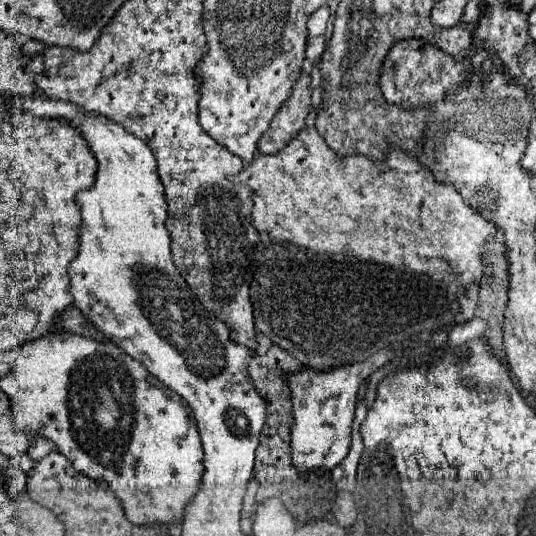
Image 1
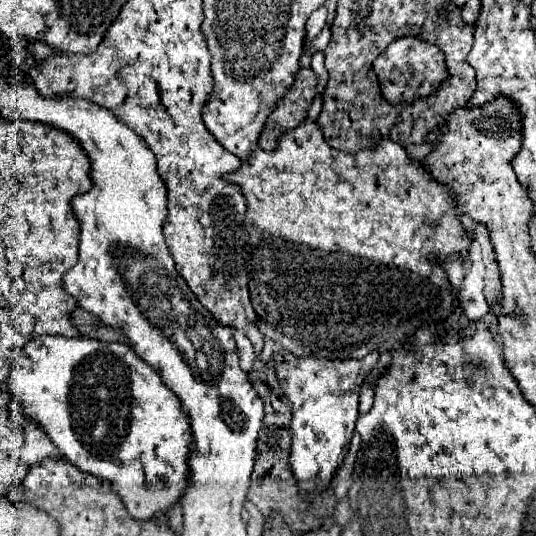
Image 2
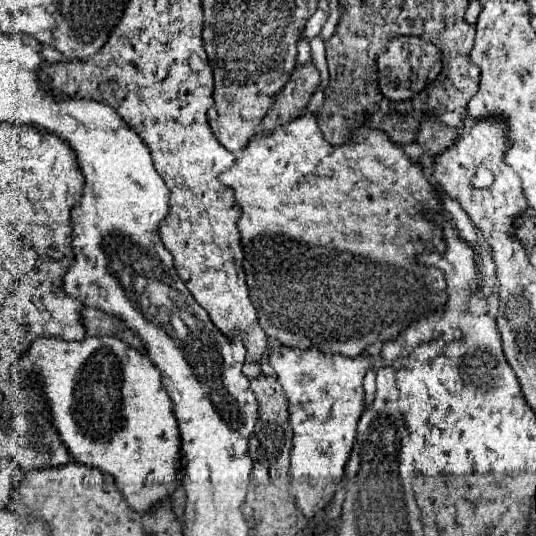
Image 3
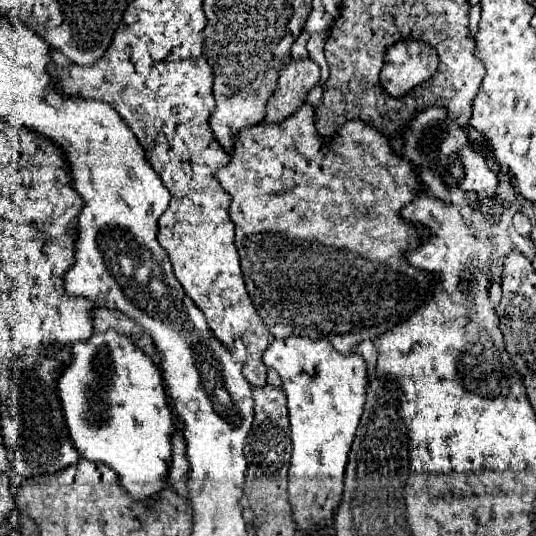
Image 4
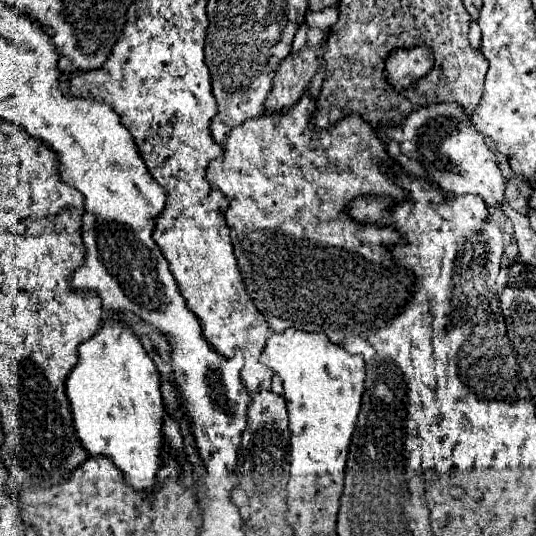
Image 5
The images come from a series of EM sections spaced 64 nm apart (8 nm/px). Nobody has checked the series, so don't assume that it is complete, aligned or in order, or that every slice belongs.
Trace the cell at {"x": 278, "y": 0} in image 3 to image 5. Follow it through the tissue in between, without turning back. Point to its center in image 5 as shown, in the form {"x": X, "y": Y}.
{"x": 254, "y": 13}

